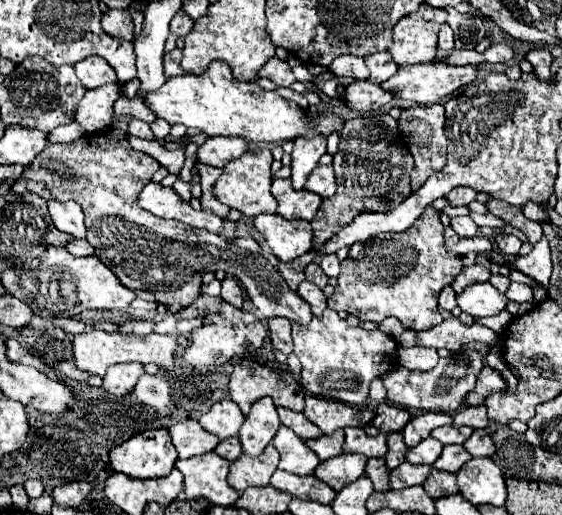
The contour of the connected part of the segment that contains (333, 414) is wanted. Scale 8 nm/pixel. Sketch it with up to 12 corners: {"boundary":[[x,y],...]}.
{"boundary":[[305,397],[305,417],[325,435],[365,427],[369,409]]}

